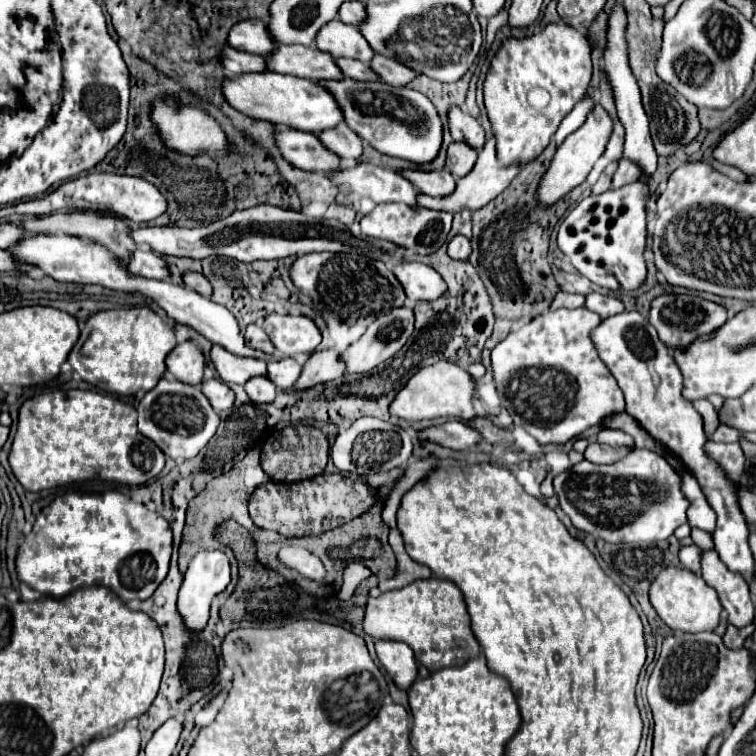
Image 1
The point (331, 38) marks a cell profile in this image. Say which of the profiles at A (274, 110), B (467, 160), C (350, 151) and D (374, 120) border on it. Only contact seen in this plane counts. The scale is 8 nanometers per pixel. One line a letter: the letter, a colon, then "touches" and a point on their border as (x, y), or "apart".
A: apart
B: apart
C: apart
D: apart

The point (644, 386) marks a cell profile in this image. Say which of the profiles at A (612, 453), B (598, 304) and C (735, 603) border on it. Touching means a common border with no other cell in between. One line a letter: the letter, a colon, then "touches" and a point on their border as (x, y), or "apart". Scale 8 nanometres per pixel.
A: apart
B: touches (614, 314)
C: touches (726, 564)

